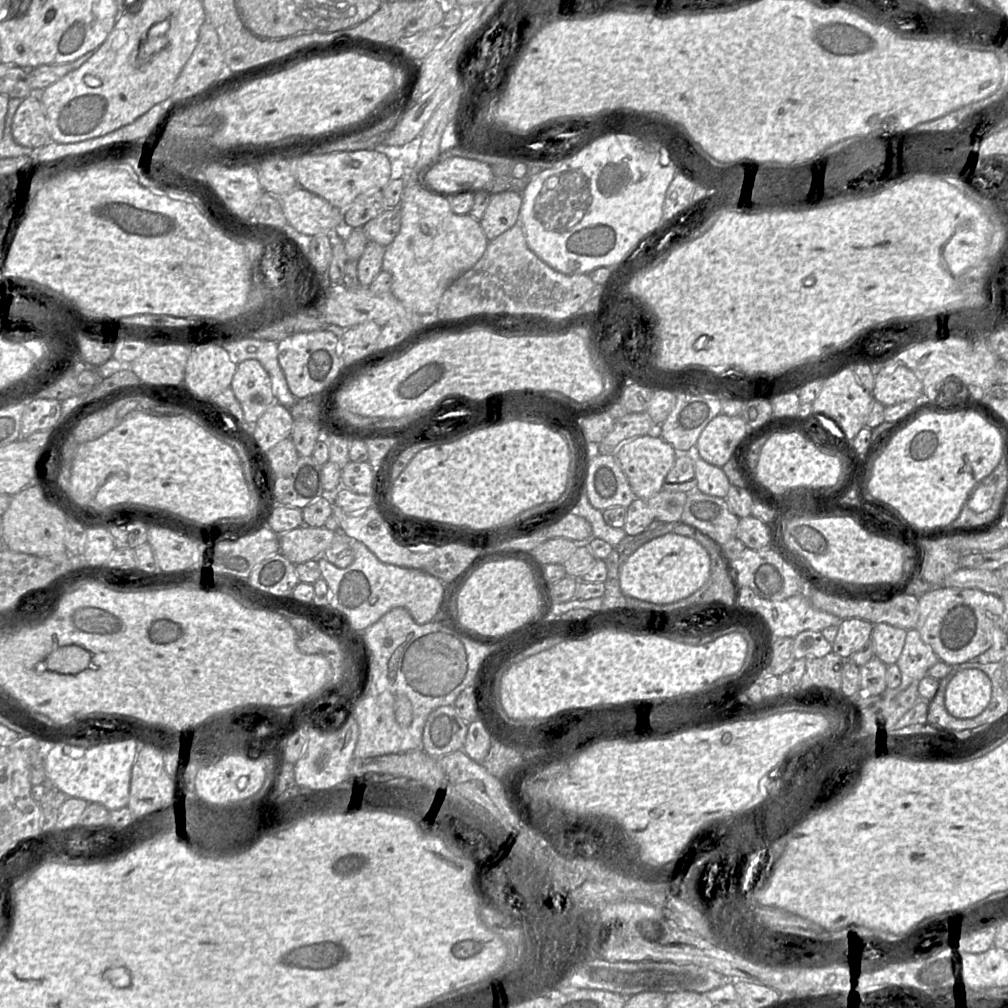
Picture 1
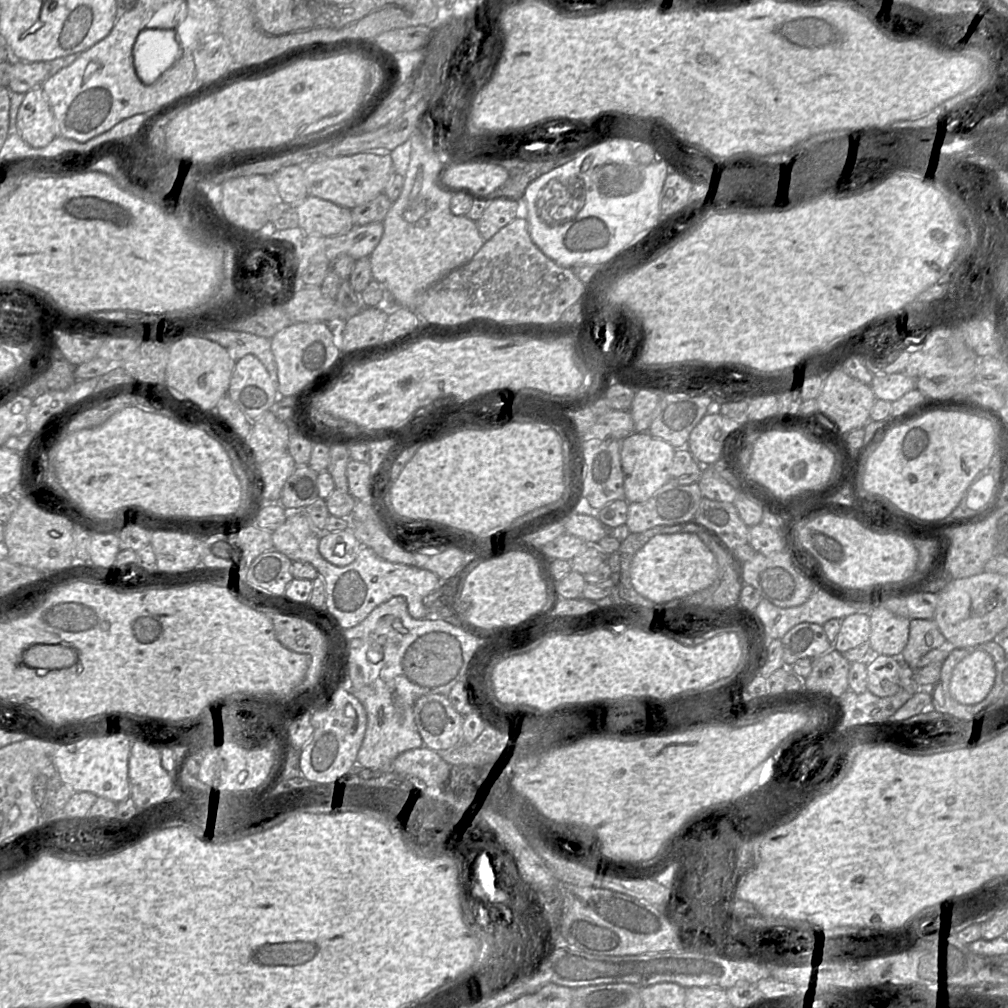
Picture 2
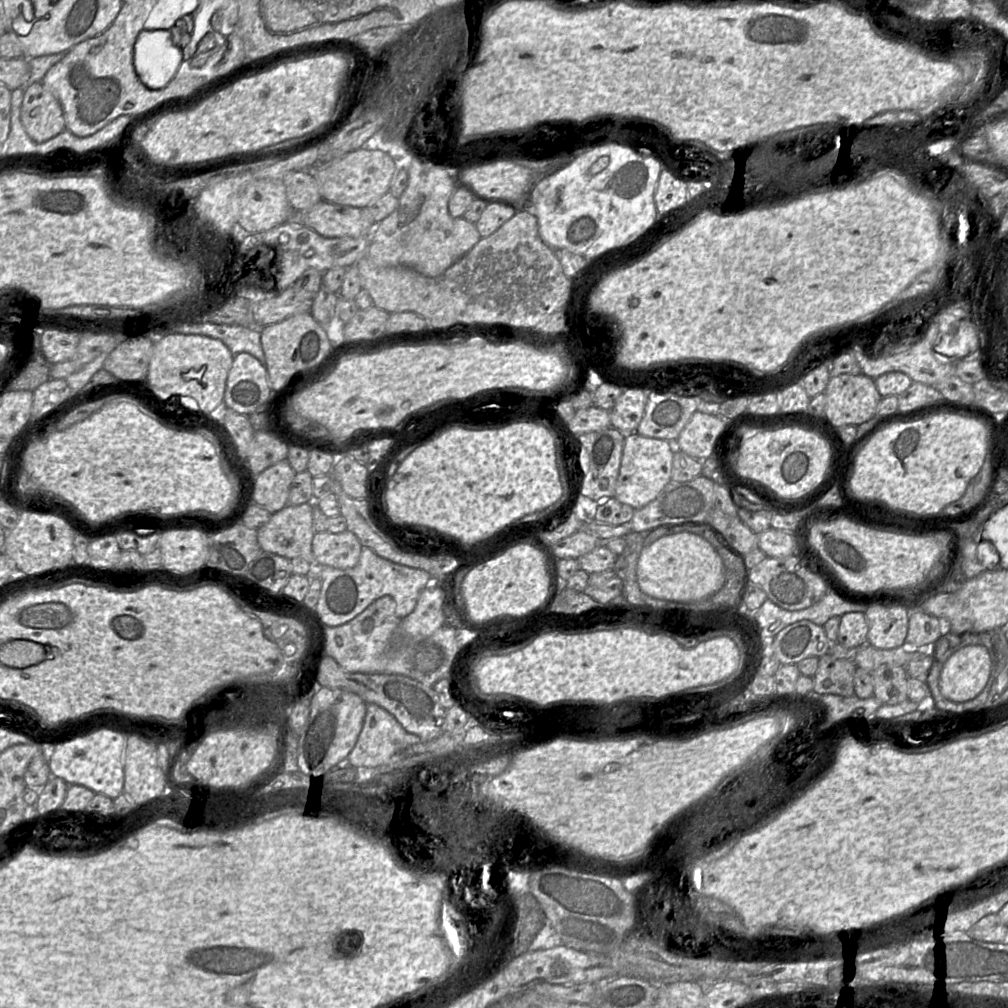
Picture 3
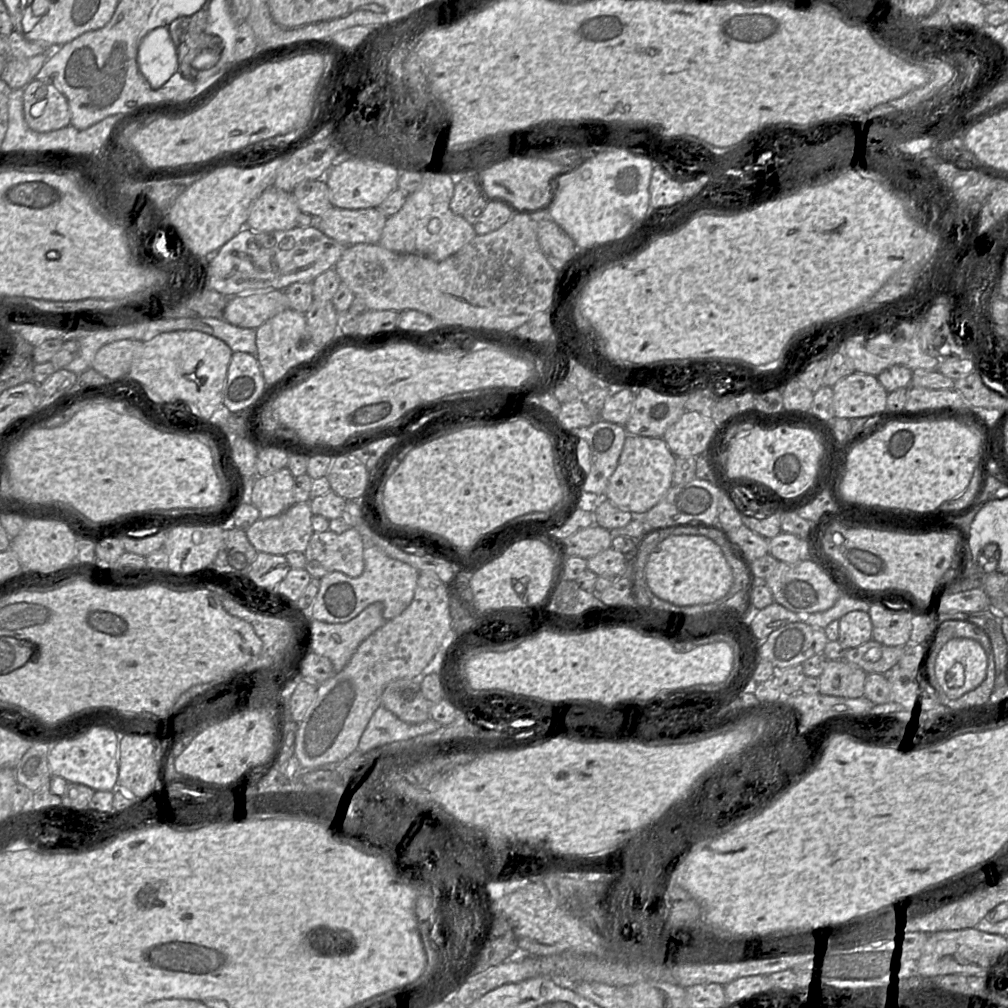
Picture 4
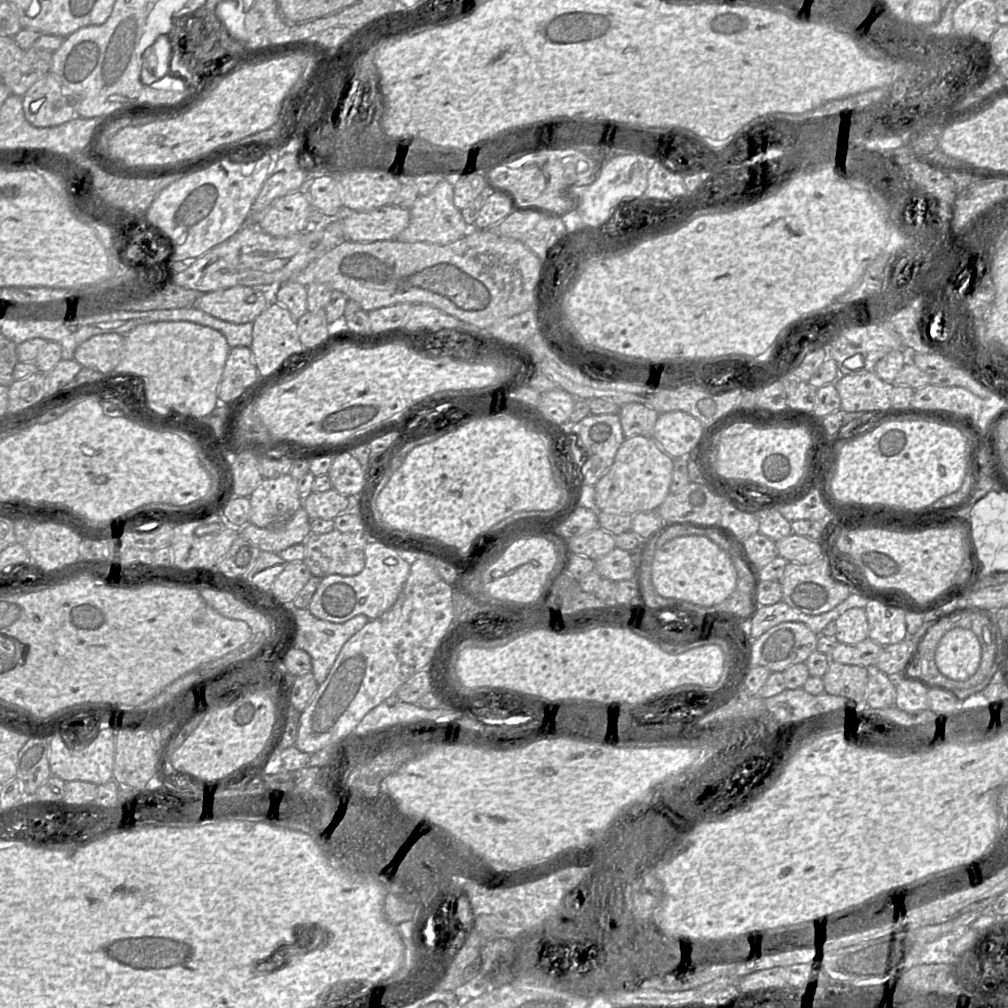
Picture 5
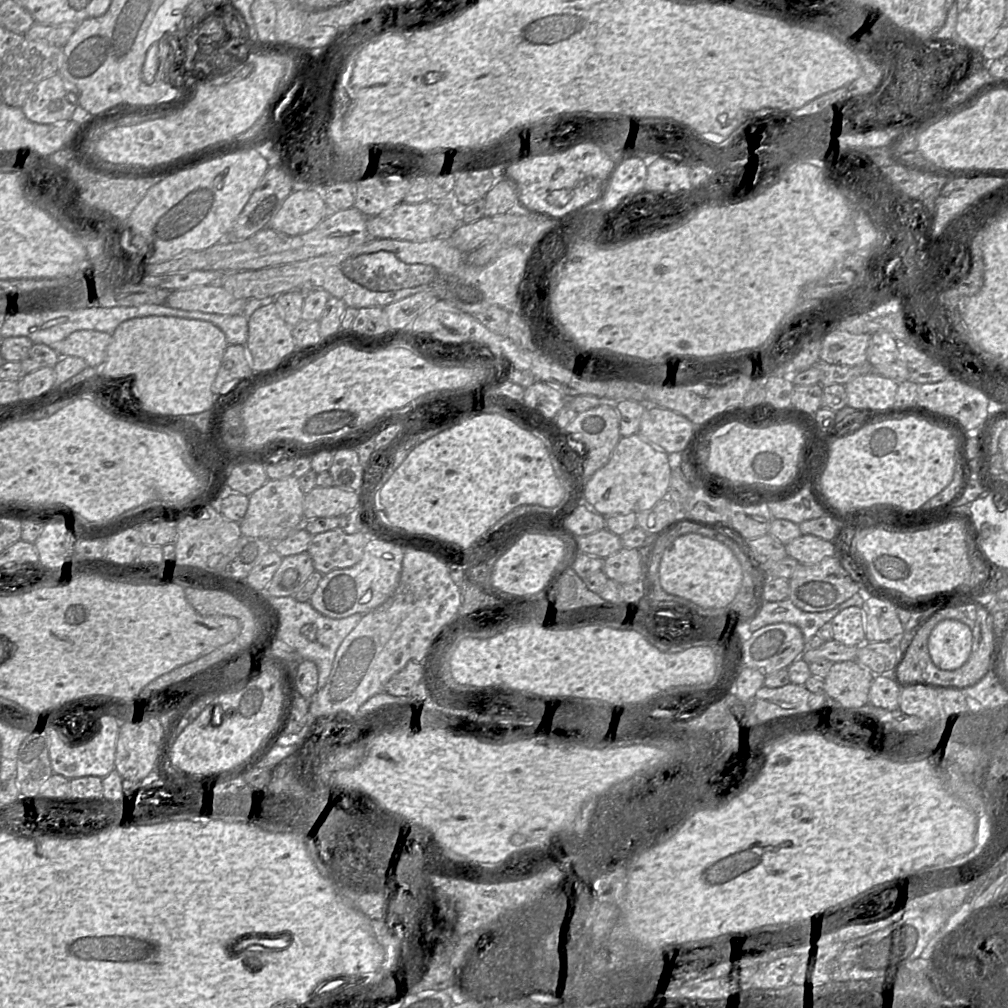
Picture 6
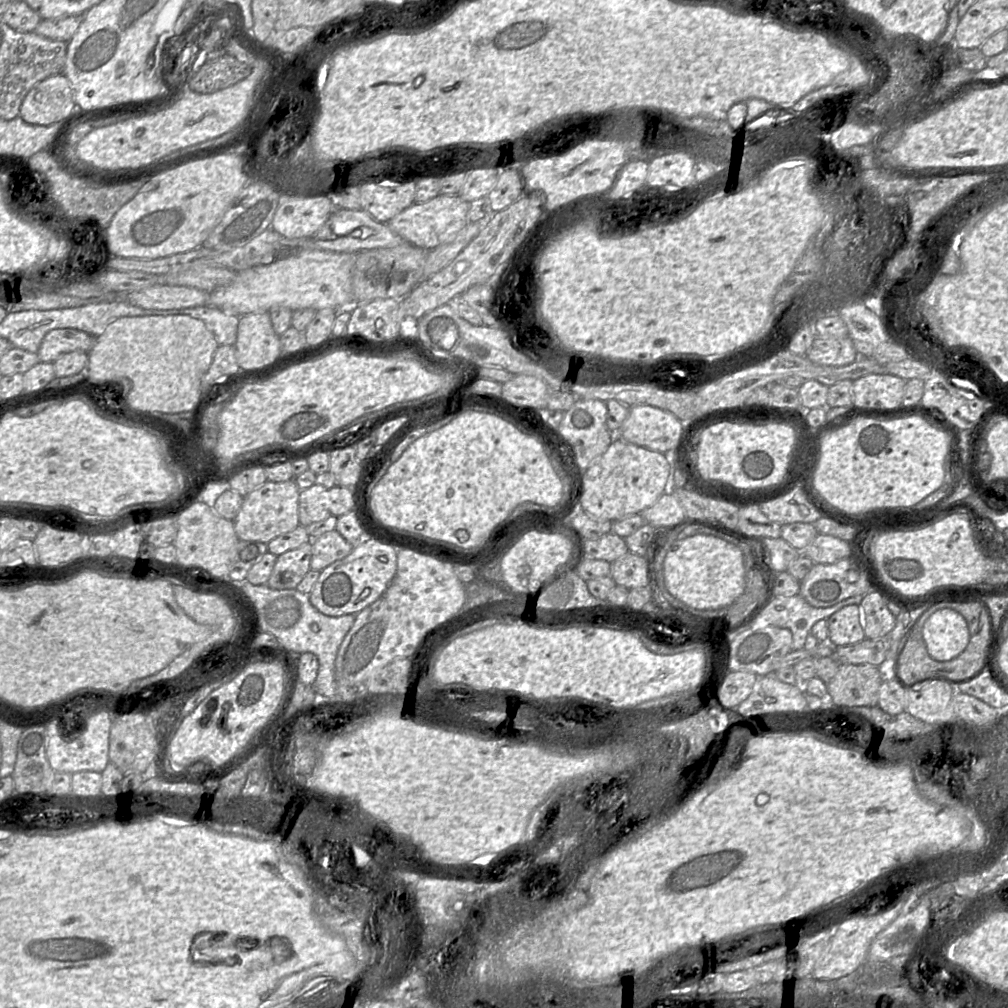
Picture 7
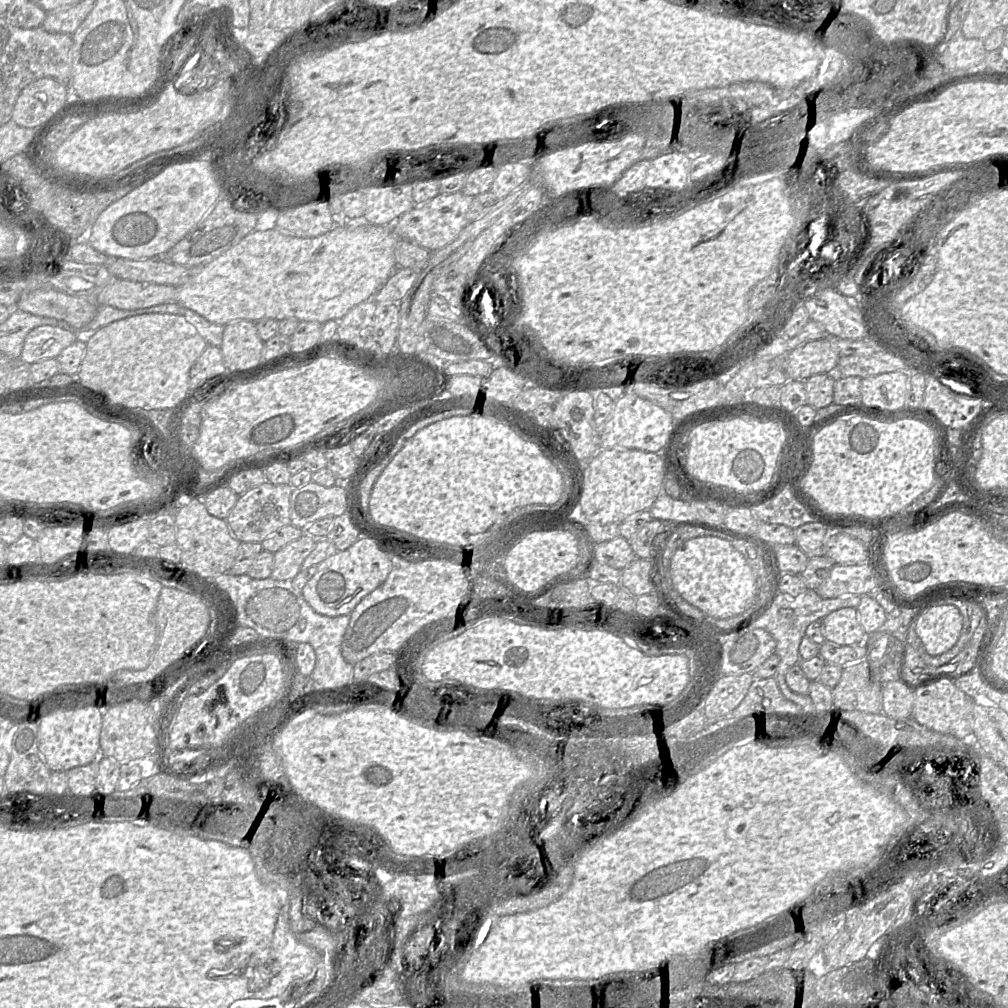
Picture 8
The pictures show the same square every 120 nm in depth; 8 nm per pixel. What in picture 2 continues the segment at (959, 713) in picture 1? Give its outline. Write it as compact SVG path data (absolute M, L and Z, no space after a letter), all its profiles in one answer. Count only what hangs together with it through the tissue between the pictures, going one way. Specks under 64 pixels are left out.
M962 649L962 659L954 667L948 686L950 700L965 706L981 702L995 681L991 657L981 649Z

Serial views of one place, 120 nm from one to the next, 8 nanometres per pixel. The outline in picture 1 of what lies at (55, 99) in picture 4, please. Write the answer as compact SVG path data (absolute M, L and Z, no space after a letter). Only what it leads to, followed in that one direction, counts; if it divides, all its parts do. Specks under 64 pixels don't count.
M38 93L22 100L14 114L11 133L18 145L27 148L40 148L52 142L47 130L44 107L38 99Z

